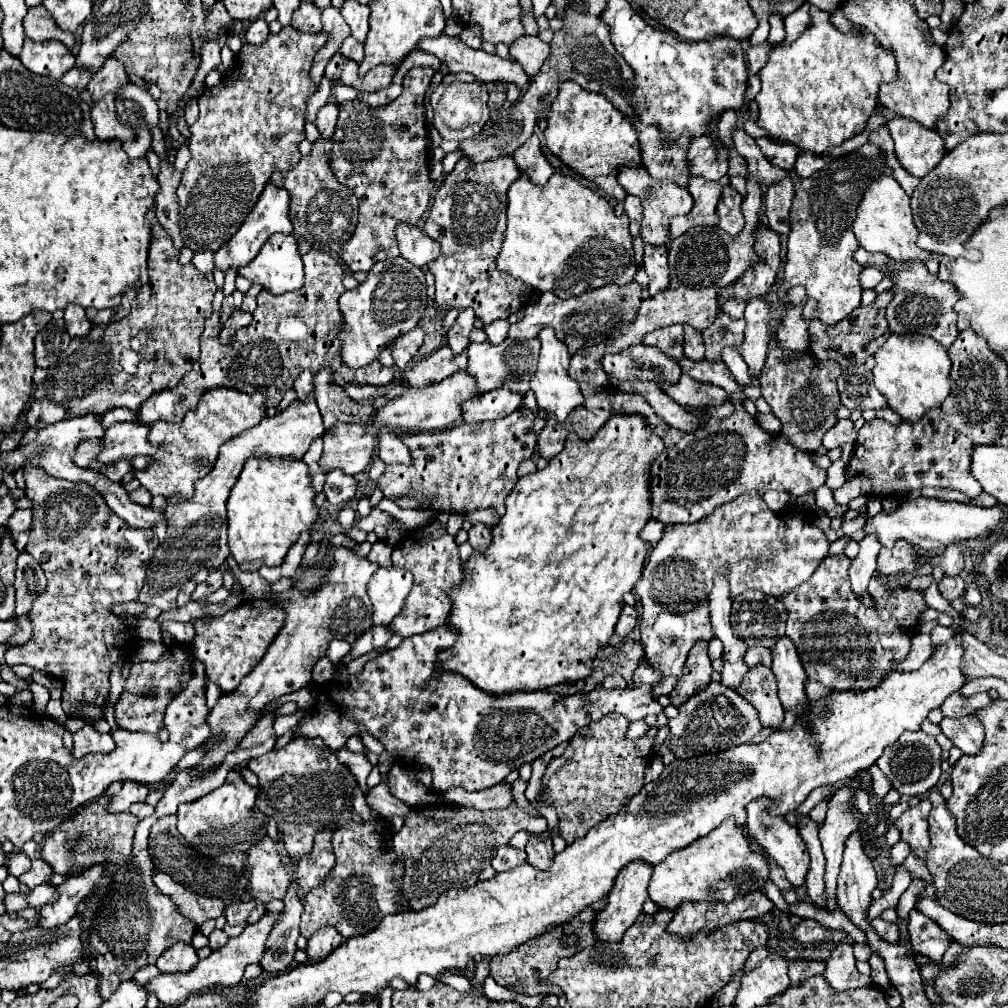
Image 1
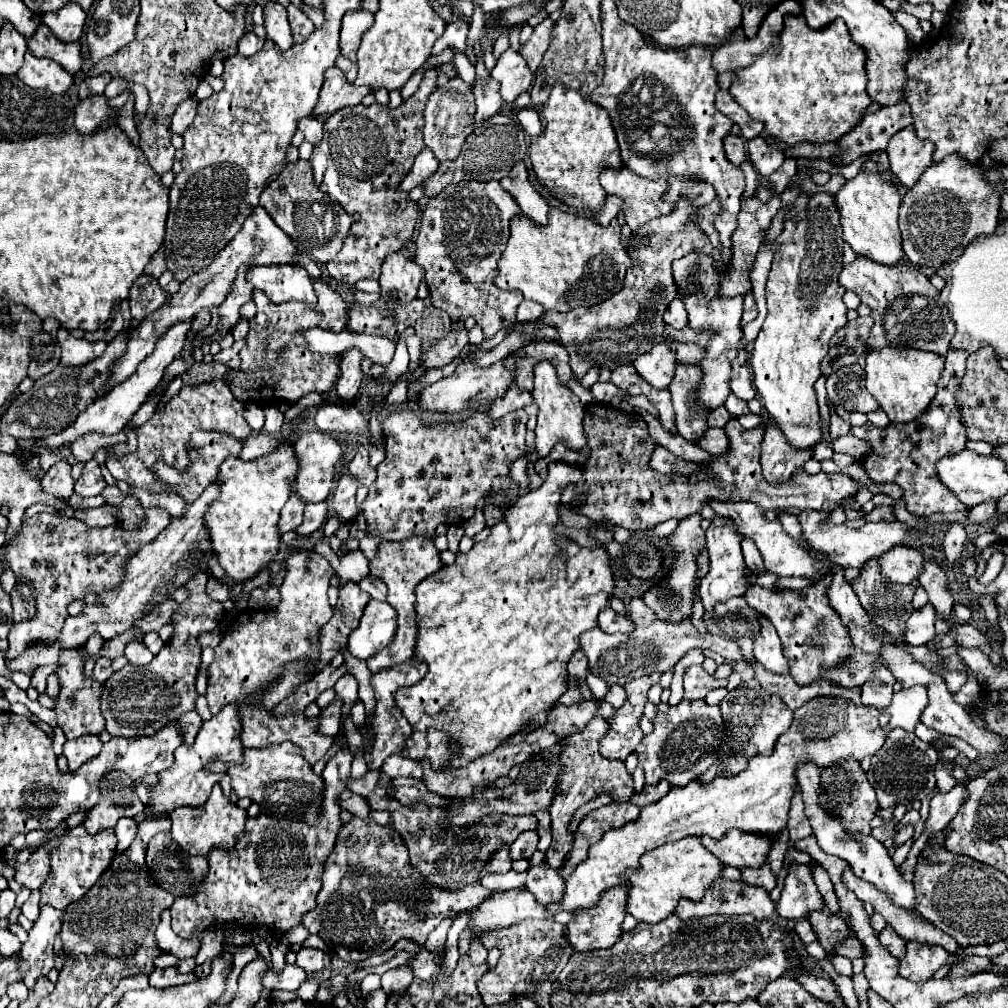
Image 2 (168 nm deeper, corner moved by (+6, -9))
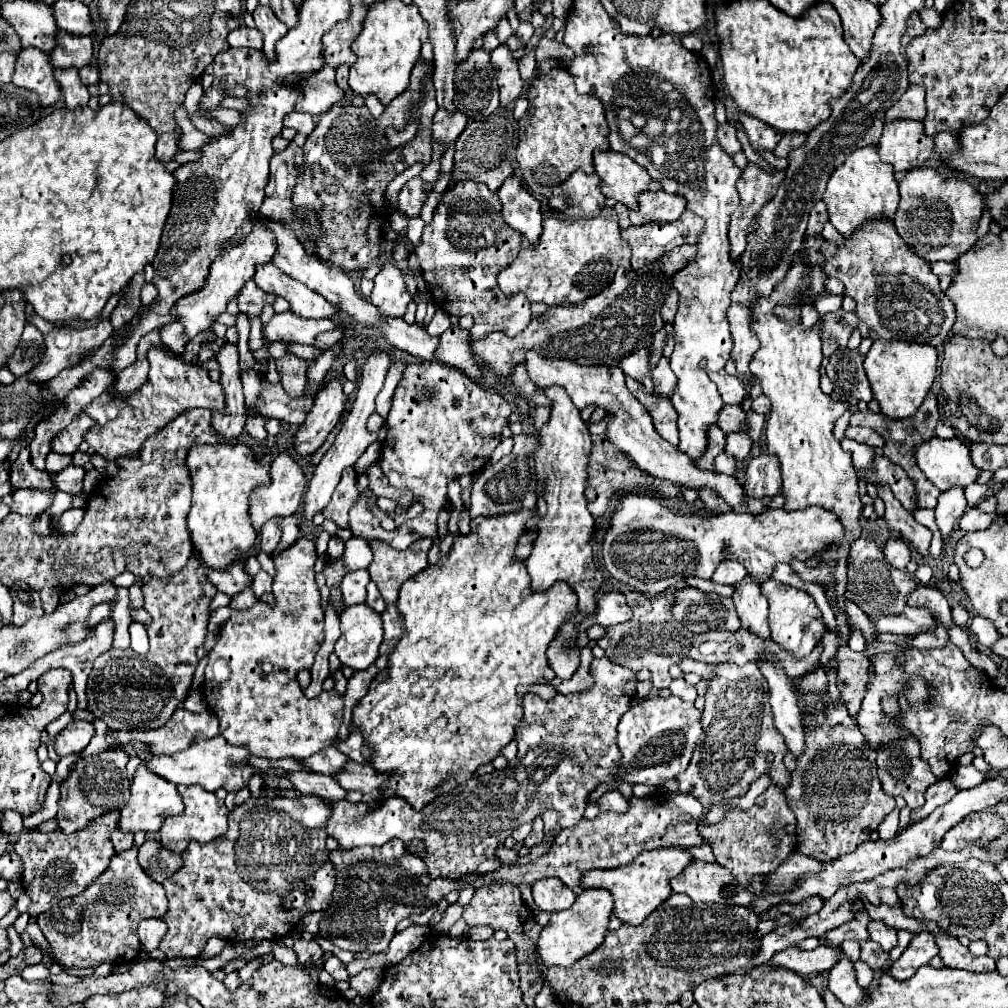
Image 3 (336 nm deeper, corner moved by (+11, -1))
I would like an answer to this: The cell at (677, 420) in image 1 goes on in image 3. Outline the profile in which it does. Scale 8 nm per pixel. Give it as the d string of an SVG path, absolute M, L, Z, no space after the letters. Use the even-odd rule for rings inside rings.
M729 433L729 435L727 435L727 447L725 447L725 453L733 455L733 457L737 459L739 467L737 467L735 477L737 477L739 481L745 481L743 461L749 457L751 447L753 447L753 439L751 439L747 433Z

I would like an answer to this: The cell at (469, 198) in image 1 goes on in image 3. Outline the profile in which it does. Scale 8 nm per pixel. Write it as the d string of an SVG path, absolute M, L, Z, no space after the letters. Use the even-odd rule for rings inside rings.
M459 181L441 195L435 217L425 225L421 245L415 255L423 269L435 305L449 315L473 315L475 325L469 329L471 339L481 339L493 331L517 335L531 321L530 303L524 293L507 299L497 287L497 275L517 257L521 235L501 219L501 201L487 185Z

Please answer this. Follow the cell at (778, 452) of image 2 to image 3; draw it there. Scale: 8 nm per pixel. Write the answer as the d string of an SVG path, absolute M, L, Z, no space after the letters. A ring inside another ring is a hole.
M767 455L755 457L745 473L745 495L753 499L775 497L781 491L781 473L777 469L777 459Z

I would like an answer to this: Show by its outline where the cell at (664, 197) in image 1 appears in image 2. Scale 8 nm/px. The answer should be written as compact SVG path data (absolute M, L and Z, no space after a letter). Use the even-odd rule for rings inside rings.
M622 167L620 171L612 171L612 169L604 169L600 173L600 185L608 191L608 195L618 195L624 199L624 217L626 217L626 223L628 227L632 229L632 237L638 245L646 245L648 243L648 235L644 237L638 237L638 229L648 223L650 219L654 217L660 217L660 215L668 215L670 211L674 211L674 205L672 203L666 203L662 197L664 193L668 191L668 183L664 179L658 179L658 181L650 181L650 179L644 179L636 173L632 173L630 169Z

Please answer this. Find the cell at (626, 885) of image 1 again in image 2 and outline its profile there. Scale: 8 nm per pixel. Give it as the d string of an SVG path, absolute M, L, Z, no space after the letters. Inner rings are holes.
M612 887L602 895L596 907L576 911L576 919L570 921L568 941L576 951L608 949L622 935L622 921L626 917L626 895L630 887Z

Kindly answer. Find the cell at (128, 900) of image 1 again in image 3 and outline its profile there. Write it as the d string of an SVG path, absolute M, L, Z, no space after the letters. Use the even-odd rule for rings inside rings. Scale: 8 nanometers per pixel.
M137 847L117 853L109 871L73 899L61 899L55 907L37 917L37 925L53 947L63 967L97 967L101 963L123 965L141 955L137 925L145 917L165 915L167 897L163 885L155 883L137 863Z

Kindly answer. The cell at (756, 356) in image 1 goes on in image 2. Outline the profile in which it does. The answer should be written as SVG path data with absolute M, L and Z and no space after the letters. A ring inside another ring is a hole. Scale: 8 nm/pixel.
M744 345L738 347L738 359L732 361L732 381L730 381L730 389L734 395L738 395L744 401L750 401L756 397L752 379L750 379L750 353Z

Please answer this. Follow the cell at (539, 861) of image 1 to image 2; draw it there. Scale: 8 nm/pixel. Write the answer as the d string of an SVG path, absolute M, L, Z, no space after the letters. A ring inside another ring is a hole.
M548 863L530 865L526 873L526 889L534 893L540 903L556 903L564 893L564 879Z

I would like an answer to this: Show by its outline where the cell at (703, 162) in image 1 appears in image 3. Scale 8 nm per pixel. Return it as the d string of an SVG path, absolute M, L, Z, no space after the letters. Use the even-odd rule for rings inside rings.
M643 191L639 197L639 209L629 211L631 225L643 225L647 221L677 221L685 211L685 199L681 195L669 195L665 191Z

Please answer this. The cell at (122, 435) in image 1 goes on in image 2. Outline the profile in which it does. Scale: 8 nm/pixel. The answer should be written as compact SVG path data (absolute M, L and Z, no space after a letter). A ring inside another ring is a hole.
M120 431L118 435L110 435L110 437L108 435L98 435L98 433L84 435L84 437L80 437L78 441L72 443L70 451L72 451L72 455L78 463L88 463L98 449L112 447L116 443L126 443L126 433L124 431Z

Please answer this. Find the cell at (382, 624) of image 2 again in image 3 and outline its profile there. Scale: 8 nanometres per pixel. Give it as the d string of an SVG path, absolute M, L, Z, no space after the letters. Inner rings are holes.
M365 603L345 607L341 613L341 637L335 645L335 653L343 665L353 671L367 669L377 659L381 641L381 615L371 611Z

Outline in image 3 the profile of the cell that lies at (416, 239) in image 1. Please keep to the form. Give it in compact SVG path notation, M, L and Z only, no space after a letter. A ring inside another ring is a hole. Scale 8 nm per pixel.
M385 263L379 275L375 277L375 287L371 291L369 301L385 317L403 317L411 295L405 289L401 269L397 269L393 263Z

